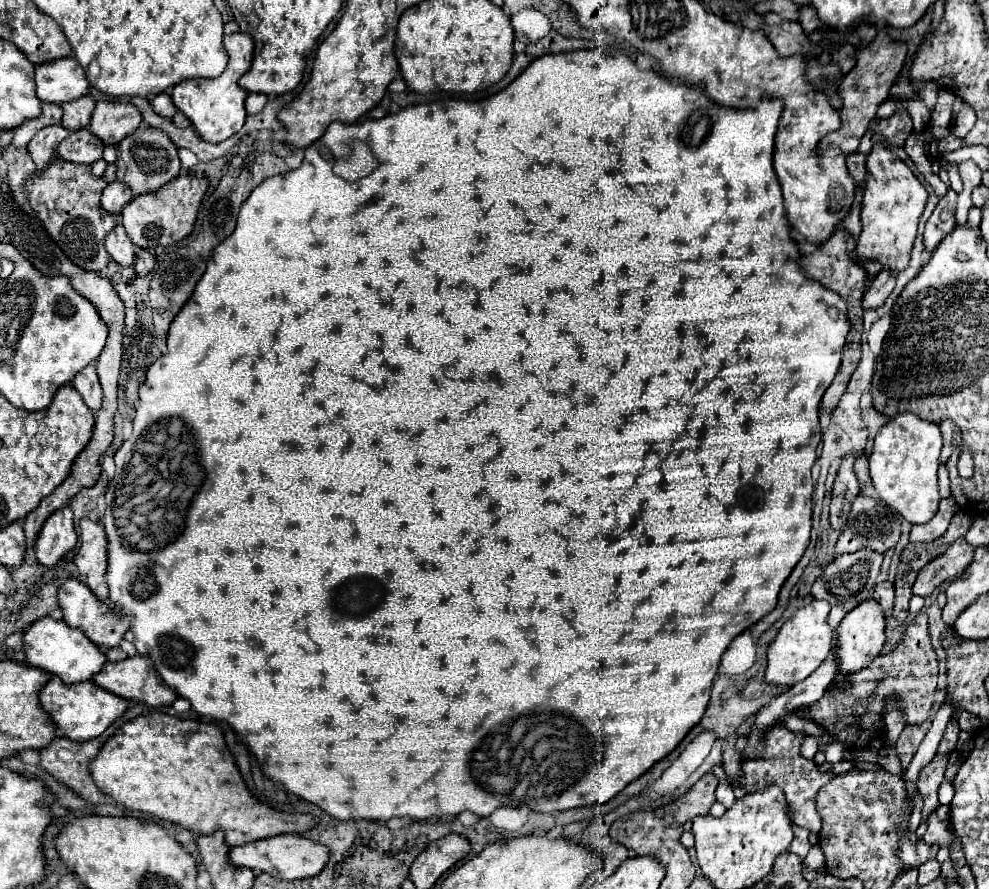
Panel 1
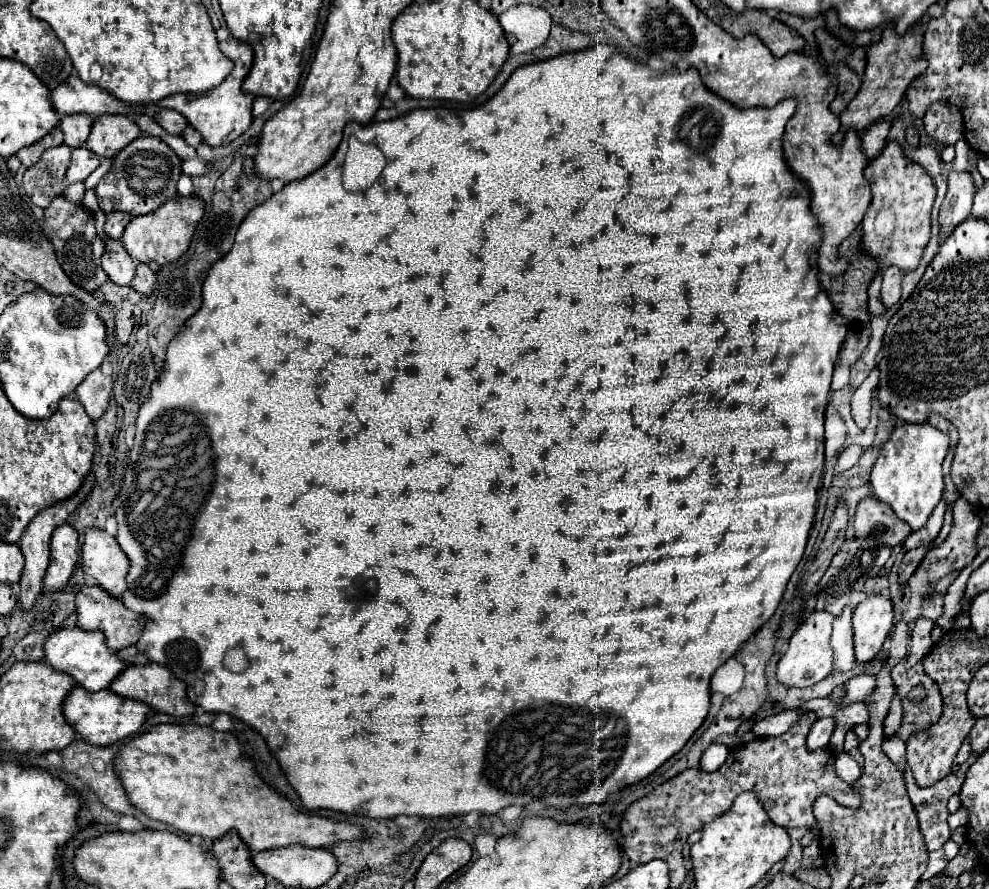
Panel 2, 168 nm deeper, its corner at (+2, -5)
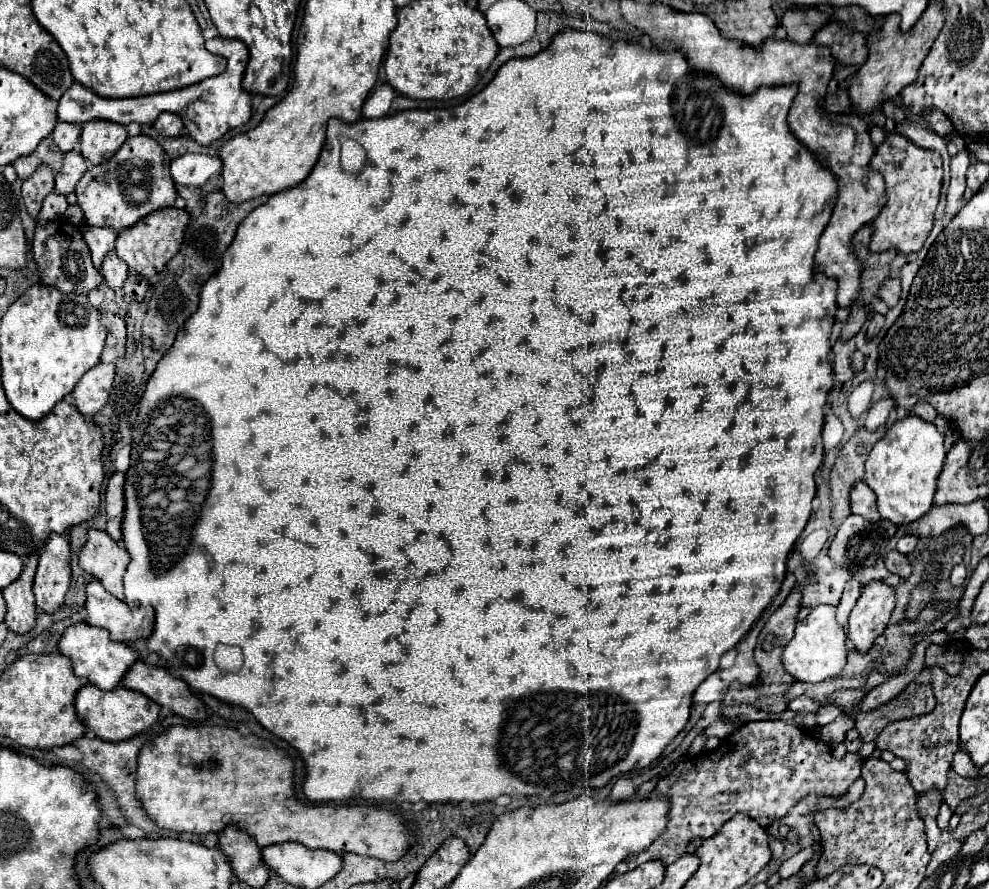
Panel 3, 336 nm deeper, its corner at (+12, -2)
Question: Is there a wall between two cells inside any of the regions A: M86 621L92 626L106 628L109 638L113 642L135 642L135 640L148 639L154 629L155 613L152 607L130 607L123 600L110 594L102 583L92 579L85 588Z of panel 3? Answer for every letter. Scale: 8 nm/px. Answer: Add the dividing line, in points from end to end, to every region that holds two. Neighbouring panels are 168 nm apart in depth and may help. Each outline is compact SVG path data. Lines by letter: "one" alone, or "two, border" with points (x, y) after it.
A: one

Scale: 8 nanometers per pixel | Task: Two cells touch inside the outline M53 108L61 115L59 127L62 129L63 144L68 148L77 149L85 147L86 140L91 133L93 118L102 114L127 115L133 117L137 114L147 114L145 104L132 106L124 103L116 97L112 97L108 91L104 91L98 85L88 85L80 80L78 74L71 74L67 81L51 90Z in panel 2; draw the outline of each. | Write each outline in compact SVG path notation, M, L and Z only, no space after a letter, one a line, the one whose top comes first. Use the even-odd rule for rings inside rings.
M71 74L67 81L51 90L53 108L61 116L84 113L93 118L102 114L127 115L147 114L145 104L132 106L98 85L88 85L78 74Z
M84 113L61 116L59 127L62 129L63 144L72 149L85 147L92 125L93 117Z

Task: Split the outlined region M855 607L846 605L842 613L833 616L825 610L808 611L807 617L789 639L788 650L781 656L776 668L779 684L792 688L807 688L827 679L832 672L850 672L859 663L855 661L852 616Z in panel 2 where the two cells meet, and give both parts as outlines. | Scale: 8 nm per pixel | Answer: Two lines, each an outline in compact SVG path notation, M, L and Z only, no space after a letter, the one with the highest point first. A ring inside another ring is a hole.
M846 605L840 615L835 616L831 647L834 653L835 664L833 672L850 672L859 663L855 661L852 616L855 607Z
M825 610L808 611L807 617L795 629L789 639L788 650L781 656L776 668L779 684L792 688L807 688L831 676L835 658L831 647L831 636L835 616Z

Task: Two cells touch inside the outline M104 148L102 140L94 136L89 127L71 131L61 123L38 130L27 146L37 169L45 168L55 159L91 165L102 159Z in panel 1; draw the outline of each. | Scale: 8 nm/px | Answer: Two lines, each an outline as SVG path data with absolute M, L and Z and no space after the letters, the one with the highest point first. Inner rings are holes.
M61 123L38 130L34 139L27 146L31 160L34 160L35 168L45 168L52 160L57 159L55 149L58 144L62 143L62 140L70 135L70 132L71 130L62 126Z
M89 127L71 131L55 149L57 159L69 160L69 163L91 165L102 159L105 148L102 140L90 132Z

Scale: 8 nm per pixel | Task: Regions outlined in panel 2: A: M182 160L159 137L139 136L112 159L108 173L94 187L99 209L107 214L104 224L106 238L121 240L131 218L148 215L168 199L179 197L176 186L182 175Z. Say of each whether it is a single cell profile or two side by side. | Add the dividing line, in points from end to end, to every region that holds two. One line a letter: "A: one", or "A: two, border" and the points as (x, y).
A: two, border (107, 214), (112, 211), (122, 210), (130, 218)

